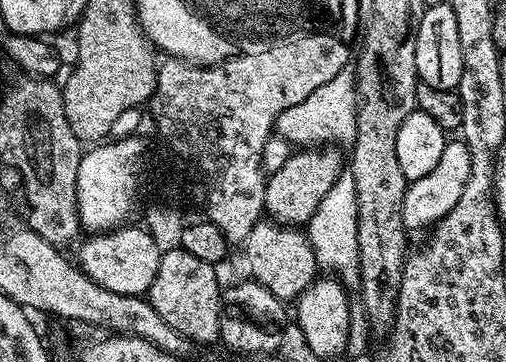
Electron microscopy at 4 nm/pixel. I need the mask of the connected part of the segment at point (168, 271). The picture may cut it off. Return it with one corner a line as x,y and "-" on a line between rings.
172,246
172,251
164,250
159,257
157,265
157,277
153,277
153,285
149,292
149,302
153,309
157,309
157,313
161,313
161,321
165,321
165,325
173,325
173,329
177,329
177,333
181,333
192,344
199,343
219,343
219,305
221,302
221,282
219,283
219,275
216,264
206,263
197,257
193,257
193,253
185,253
182,247

